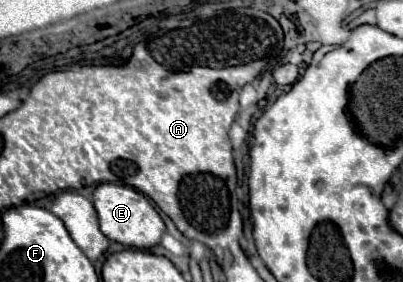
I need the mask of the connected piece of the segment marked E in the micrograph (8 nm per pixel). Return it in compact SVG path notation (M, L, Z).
M99 183L93 191L93 205L99 215L99 227L101 231L121 245L129 245L135 249L149 249L161 241L161 235L165 233L165 223L159 217L159 213L153 209L153 205L147 201L147 197L127 185L113 185L113 183Z

